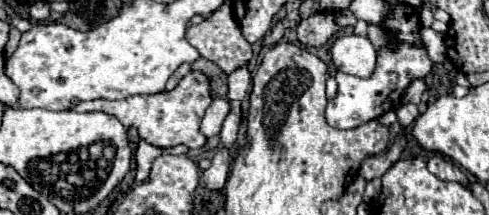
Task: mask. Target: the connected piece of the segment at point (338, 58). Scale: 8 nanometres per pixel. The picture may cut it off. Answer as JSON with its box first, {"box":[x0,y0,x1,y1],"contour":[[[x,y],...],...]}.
{"box":[332,36,376,78],"contour":[[[340,36],[332,50],[332,60],[336,68],[344,74],[352,74],[358,78],[370,78],[376,68],[376,50],[368,38],[362,36]]]}

